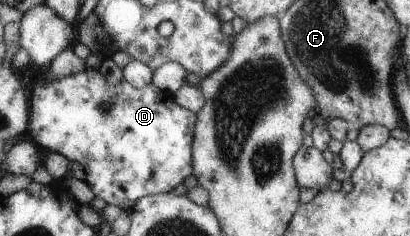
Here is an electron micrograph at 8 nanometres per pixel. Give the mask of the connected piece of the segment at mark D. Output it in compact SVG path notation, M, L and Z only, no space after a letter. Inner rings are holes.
M87 67L81 73L51 83L39 81L33 89L30 108L29 130L36 143L45 152L58 152L67 160L79 163L85 172L85 183L93 190L95 198L121 210L130 211L144 197L173 192L194 174L193 142L197 116L176 105L173 94L161 91L152 83L138 89L123 79L113 86L98 70Z

